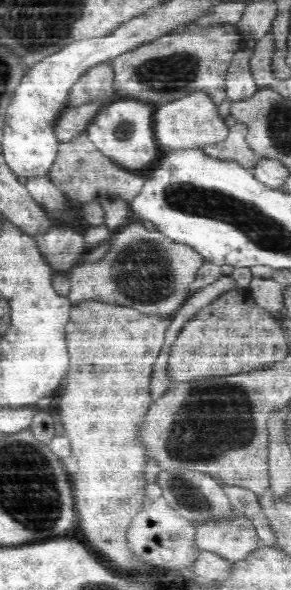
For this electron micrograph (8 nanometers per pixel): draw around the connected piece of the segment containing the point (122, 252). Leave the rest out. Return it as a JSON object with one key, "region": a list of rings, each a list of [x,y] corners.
{"region":[[[140,219],[119,226],[110,235],[107,245],[107,250],[97,260],[83,261],[65,272],[70,282],[71,302],[104,300],[147,314],[171,316],[186,302],[199,268],[207,261],[192,246],[169,238],[159,229],[147,230]]]}

